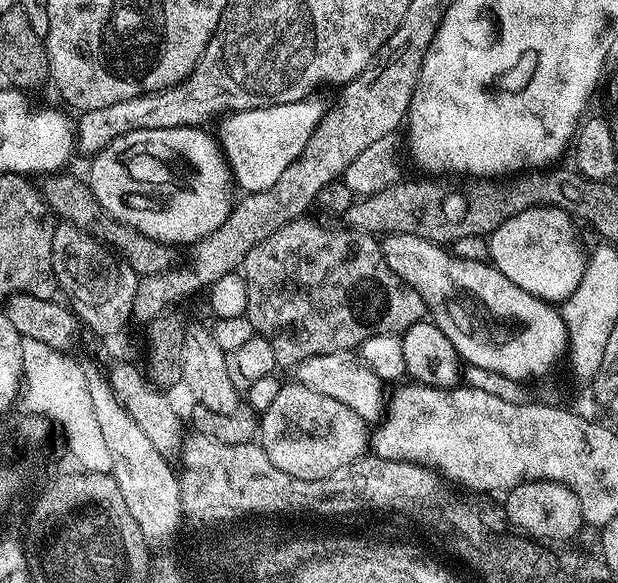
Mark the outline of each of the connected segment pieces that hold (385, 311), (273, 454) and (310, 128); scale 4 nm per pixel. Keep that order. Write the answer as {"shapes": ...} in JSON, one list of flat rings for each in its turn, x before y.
{"shapes":[[[308,219,291,220,286,226,282,226,282,230,274,230,274,234,270,234,270,238,266,238,266,242,258,242,258,246,254,246,254,250,250,250,250,254,246,254,242,265,242,275,246,282,247,318,252,324,253,333,264,336,274,346,274,356,281,369,295,369,296,365,301,364,306,358,359,349,363,340,371,336,403,334,410,326,414,326,419,320,425,319,425,309,418,306,415,290,406,282,402,282,402,278,398,278,398,274,394,274,390,270,390,266,386,266,386,258,382,254,380,240,377,237,369,236,366,232,354,232,347,226,322,228]],[[295,382,281,383,270,408,258,420,258,443,266,458,293,478,316,480,342,470,370,448,369,425,334,398,326,398]],[[316,99,286,102,282,106,255,108,245,112,230,112,219,121,220,150,228,161,233,181,239,187,241,184,245,193,265,192,274,186,282,170,286,170,286,166,293,164,303,154,304,147,326,115,323,102]]]}

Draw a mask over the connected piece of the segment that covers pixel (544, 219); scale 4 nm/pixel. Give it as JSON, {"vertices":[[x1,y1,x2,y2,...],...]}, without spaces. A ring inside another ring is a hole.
{"vertices":[[557,208,526,210,498,226,488,240,490,263,514,286,522,286,540,300,563,302,582,282,586,247,576,233,577,221],[557,300,557,301,556,301]]}

